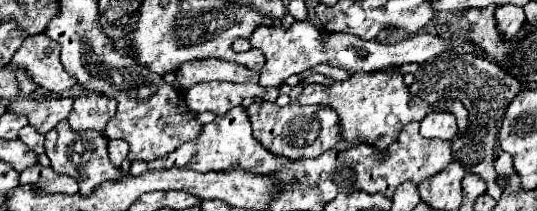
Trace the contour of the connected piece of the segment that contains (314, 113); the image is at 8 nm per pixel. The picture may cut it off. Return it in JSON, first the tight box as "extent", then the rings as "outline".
{"extent":[247,101,355,159],"outline":[[[255,101],[247,107],[249,121],[253,127],[253,137],[273,155],[289,157],[289,159],[303,159],[303,157],[317,157],[333,147],[353,147],[355,143],[345,143],[339,133],[337,113],[331,107],[321,105],[299,105],[289,103],[279,107],[277,103]]]}

